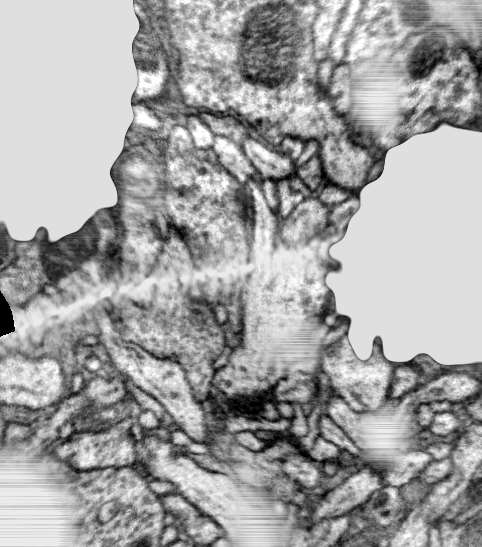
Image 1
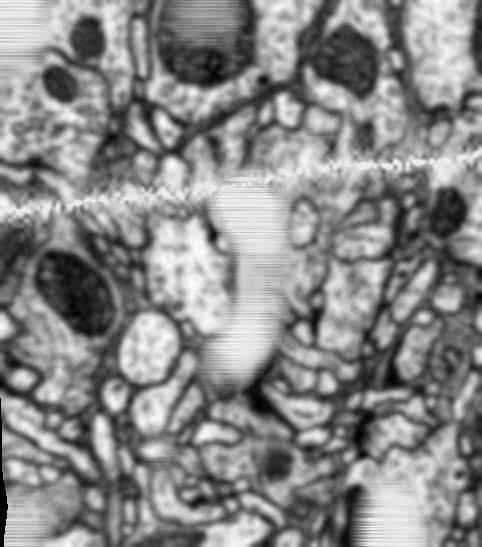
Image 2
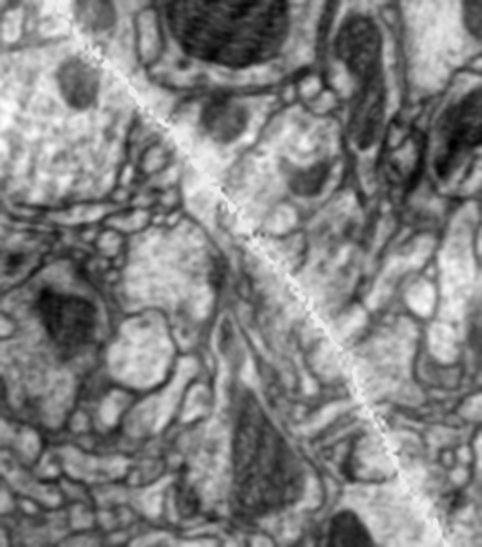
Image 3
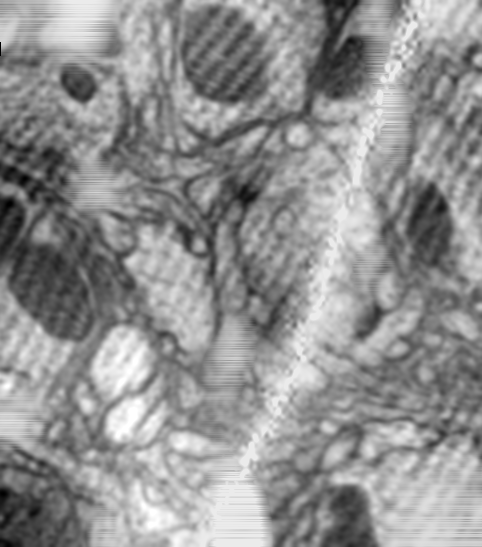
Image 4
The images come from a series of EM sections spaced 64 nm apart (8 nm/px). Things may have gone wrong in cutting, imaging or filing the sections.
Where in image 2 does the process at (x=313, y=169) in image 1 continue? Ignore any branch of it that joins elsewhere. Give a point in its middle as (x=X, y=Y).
(x=144, y=162)

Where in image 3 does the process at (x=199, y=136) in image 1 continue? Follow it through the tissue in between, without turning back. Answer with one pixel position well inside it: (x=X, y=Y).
(x=312, y=84)

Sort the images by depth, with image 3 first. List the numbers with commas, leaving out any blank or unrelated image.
3, 2, 4, 1

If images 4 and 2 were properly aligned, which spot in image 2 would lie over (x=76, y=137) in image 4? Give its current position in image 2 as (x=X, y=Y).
(x=61, y=140)

